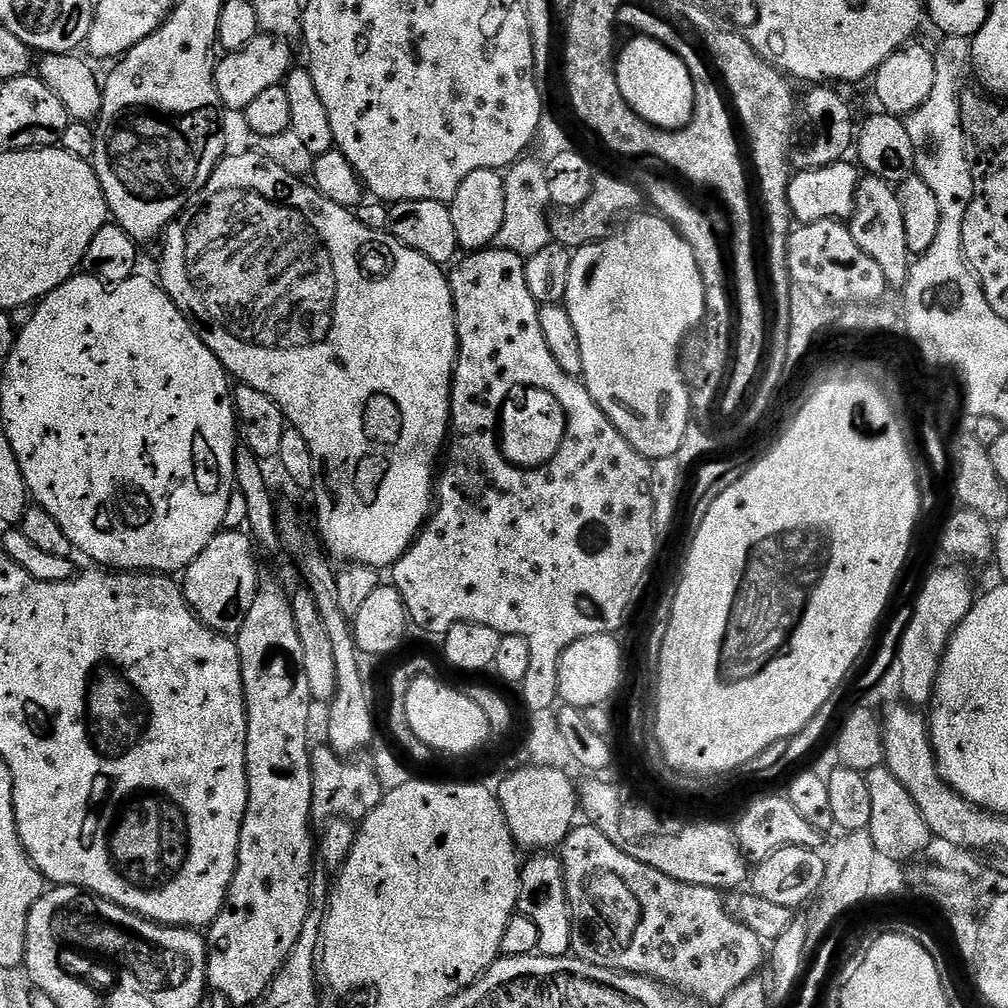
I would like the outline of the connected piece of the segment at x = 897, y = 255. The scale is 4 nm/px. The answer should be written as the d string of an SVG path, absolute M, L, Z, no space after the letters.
M861 175L856 182L856 201L852 207L850 229L854 242L878 262L888 278L904 282L907 278L910 253L906 246L906 226L902 222L899 191L877 176Z

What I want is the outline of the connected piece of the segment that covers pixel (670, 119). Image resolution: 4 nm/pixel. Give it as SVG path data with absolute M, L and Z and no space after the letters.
M643 34L632 40L628 45L621 47L616 62L616 81L620 87L622 98L636 113L648 124L656 128L685 128L692 120L692 111L696 108L696 84L694 73L690 71L683 58L677 56L667 45L652 39L648 34Z

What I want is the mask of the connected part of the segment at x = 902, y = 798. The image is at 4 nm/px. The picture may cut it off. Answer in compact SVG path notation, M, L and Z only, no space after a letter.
M886 766L867 772L866 786L870 789L871 799L870 826L866 831L870 838L874 838L876 855L886 855L899 862L907 862L915 856L923 857L933 835L930 826L926 826L926 818L922 818L922 810L918 810L914 798L910 798L910 790L906 790Z

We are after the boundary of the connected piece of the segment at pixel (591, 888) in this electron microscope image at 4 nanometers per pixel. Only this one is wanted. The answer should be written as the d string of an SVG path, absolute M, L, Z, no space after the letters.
M587 822L573 827L558 855L564 863L564 885L568 909L572 912L572 947L588 964L644 976L673 993L716 1006L722 1006L738 986L765 967L765 941L736 919L721 889L678 882L654 870L654 866L630 858L606 834Z

